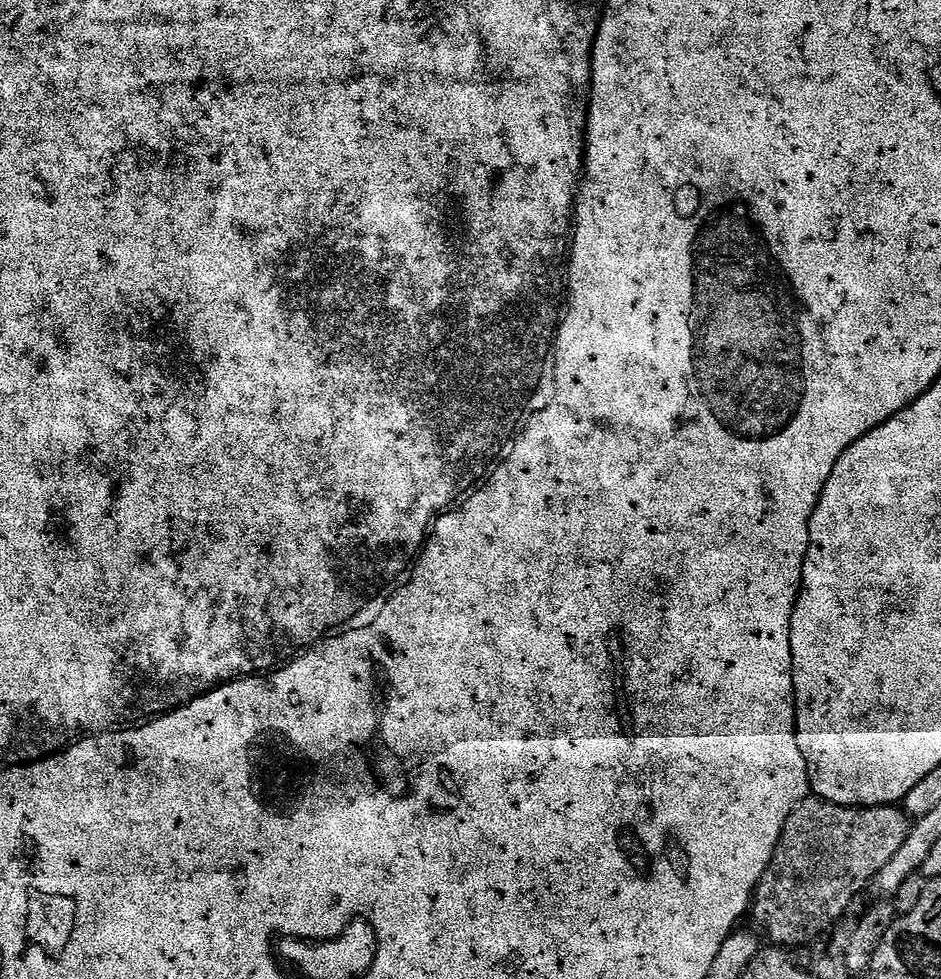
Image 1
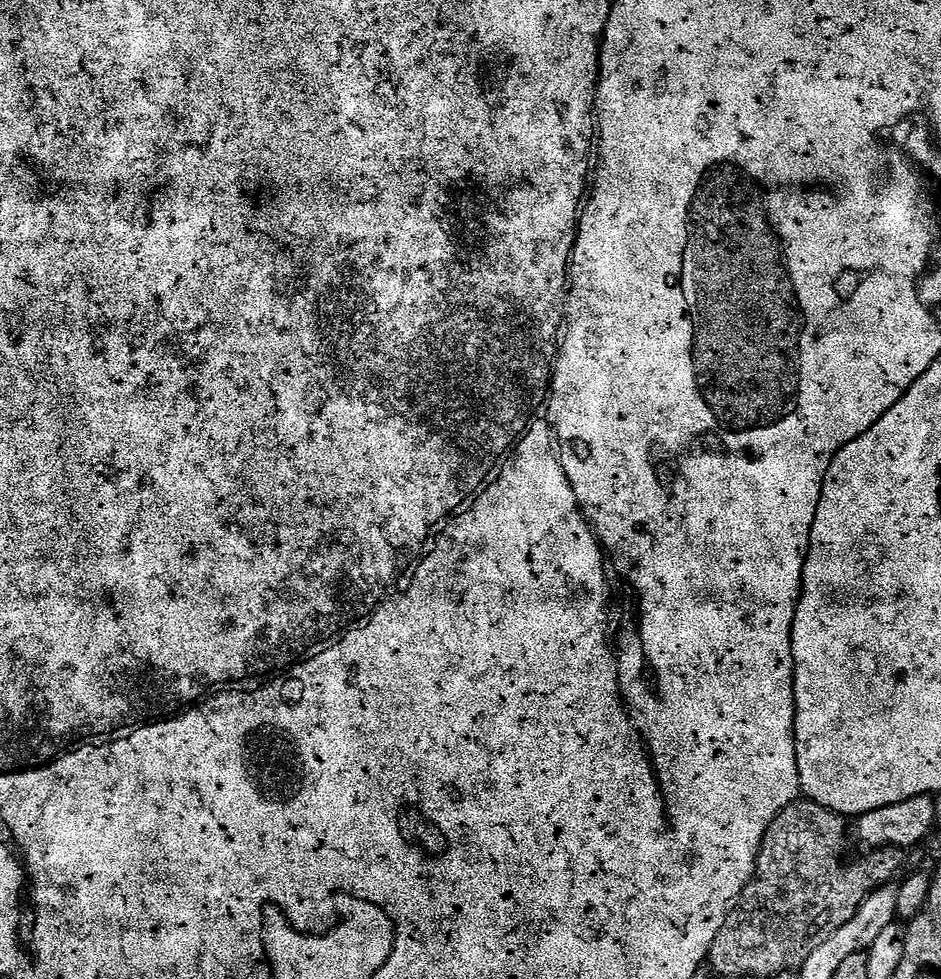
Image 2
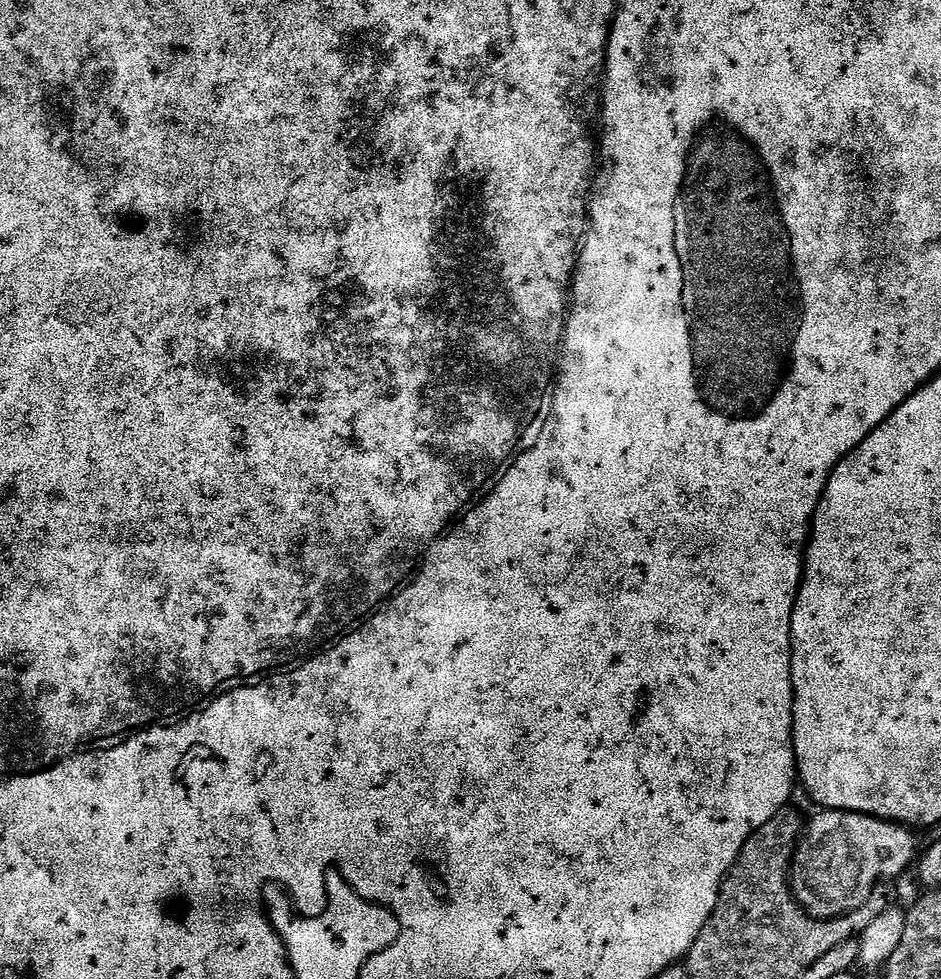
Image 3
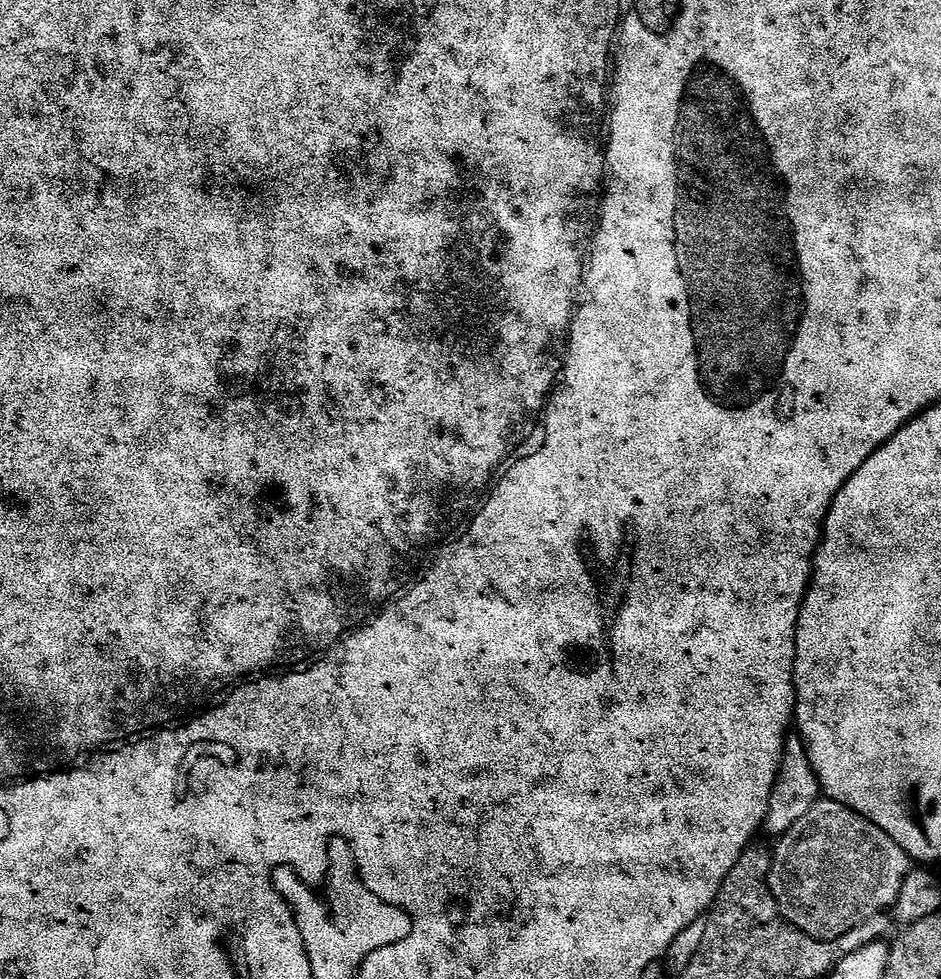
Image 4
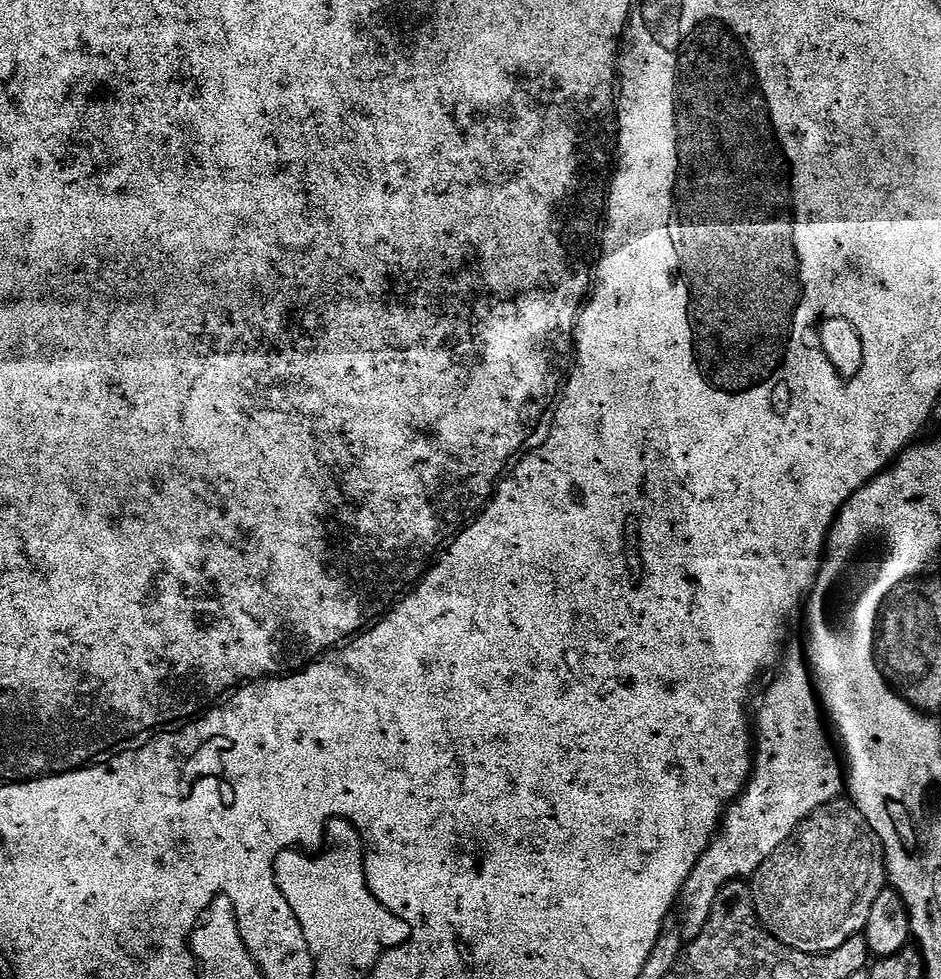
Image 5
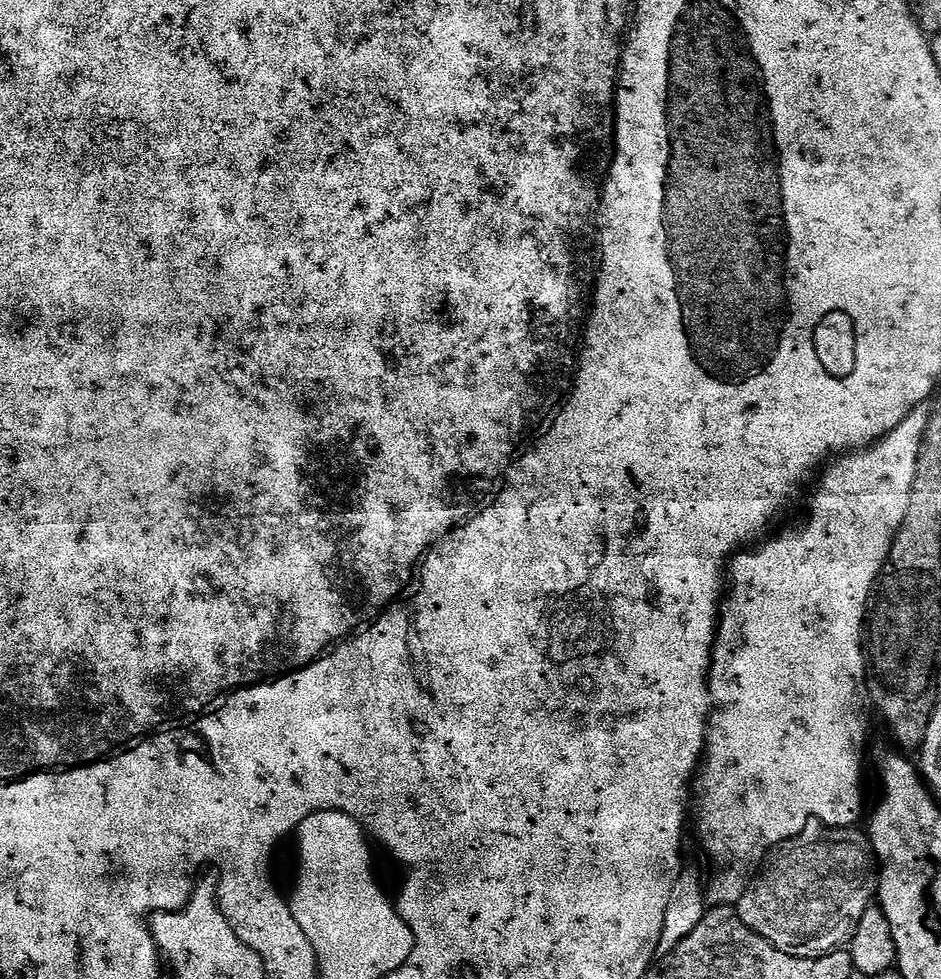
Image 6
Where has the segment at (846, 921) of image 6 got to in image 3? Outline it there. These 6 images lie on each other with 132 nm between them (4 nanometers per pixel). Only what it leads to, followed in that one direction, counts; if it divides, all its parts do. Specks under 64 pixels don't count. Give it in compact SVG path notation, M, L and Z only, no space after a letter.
M826 808L816 810L812 821L805 823L802 835L797 843L796 851L792 854L792 870L790 887L793 896L811 916L817 920L832 920L835 916L844 916L861 908L866 898L877 884L892 882L895 876L913 867L918 856L916 848L917 833L911 827L897 824L895 820L883 820L877 816L867 816L861 812L843 812Z

